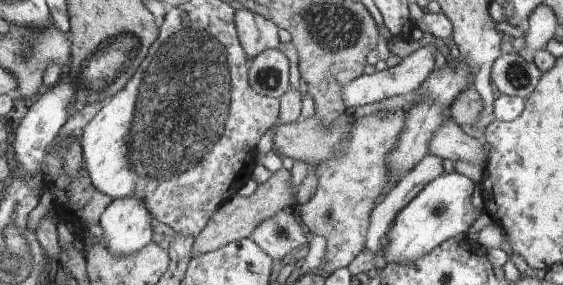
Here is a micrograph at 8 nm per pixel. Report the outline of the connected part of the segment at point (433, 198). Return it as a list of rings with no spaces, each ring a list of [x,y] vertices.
[[[459,172],[444,173],[426,185],[409,205],[406,205],[388,233],[388,245],[382,252],[385,265],[414,264],[418,259],[429,255],[434,249],[454,238],[465,234],[475,223],[483,210],[476,210],[471,203],[473,183]]]

